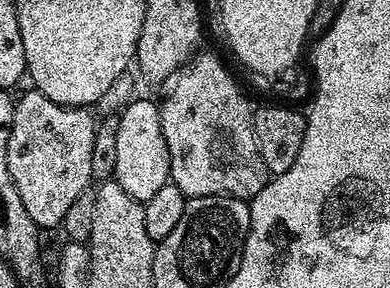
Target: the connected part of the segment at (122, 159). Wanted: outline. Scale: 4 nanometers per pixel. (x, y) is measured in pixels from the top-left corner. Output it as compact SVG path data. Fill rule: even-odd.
M133 98L132 102L127 103L118 116L118 150L114 152L114 182L122 185L122 189L126 189L126 193L130 193L130 197L145 204L158 189L170 181L170 153L166 149L166 137L162 137L159 106L148 99L140 98Z

